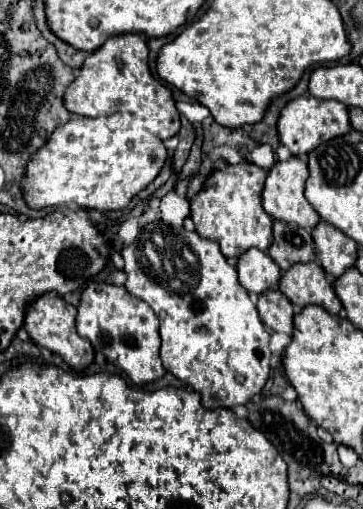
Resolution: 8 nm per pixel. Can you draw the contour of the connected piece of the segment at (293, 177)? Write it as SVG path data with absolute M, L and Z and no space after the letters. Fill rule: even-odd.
M291 155L287 161L275 161L275 165L269 169L269 175L265 179L265 189L261 191L261 205L265 213L271 215L273 219L289 221L295 225L305 225L305 229L311 231L321 221L321 217L309 205L309 201L305 201L305 195L303 195L305 177L309 177L309 169L303 157Z

